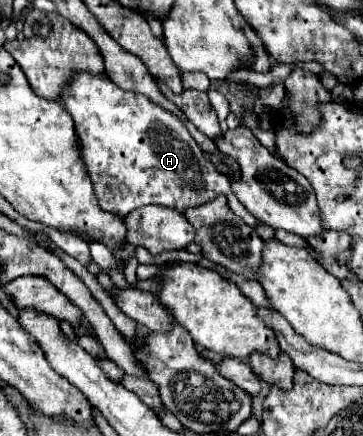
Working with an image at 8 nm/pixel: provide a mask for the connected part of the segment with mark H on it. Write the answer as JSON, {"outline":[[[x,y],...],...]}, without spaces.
{"outline":[[[80,72],[64,90],[62,102],[70,112],[70,116],[74,118],[76,132],[82,142],[82,156],[90,172],[90,180],[94,184],[94,192],[98,196],[102,210],[114,212],[118,216],[126,216],[134,208],[158,204],[184,214],[188,208],[208,204],[216,196],[224,194],[228,198],[230,209],[238,217],[251,227],[256,224],[256,218],[232,194],[230,180],[224,178],[220,172],[216,172],[210,156],[204,156],[204,152],[200,152],[200,146],[192,140],[188,130],[170,112],[152,104],[146,96],[118,88],[108,76],[92,76]]]}

